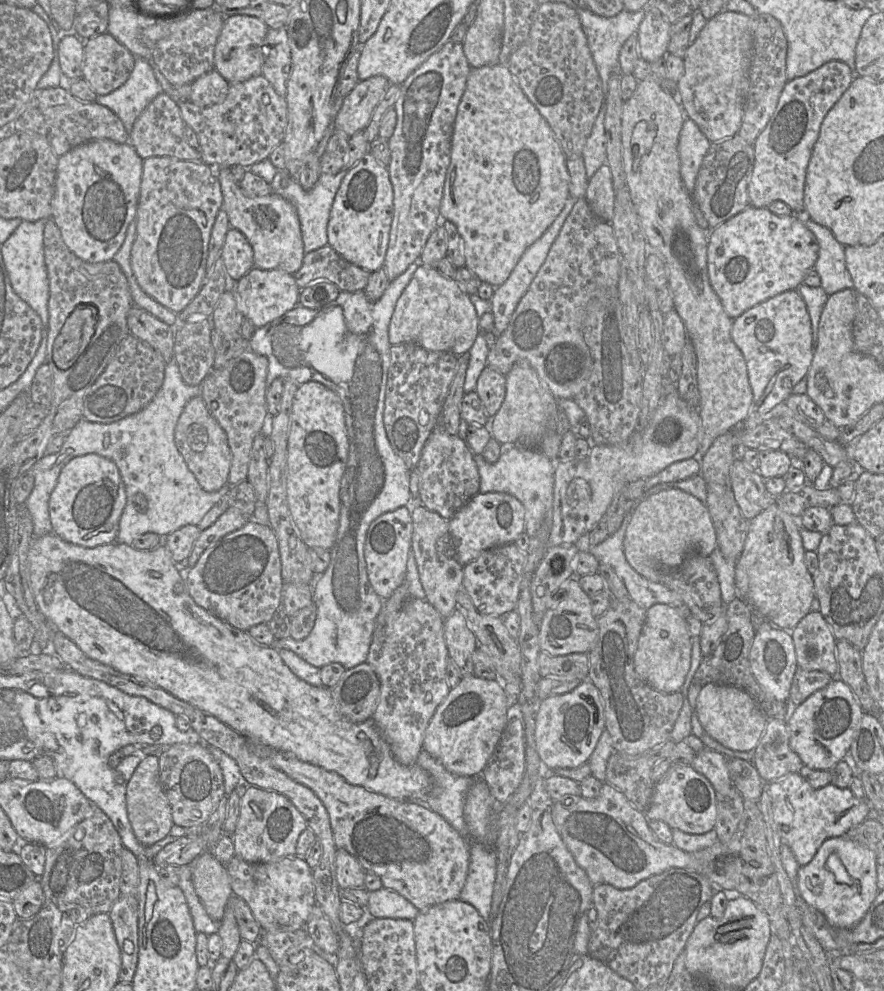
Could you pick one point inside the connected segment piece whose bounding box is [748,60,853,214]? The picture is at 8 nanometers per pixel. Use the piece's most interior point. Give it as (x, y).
(783, 149)

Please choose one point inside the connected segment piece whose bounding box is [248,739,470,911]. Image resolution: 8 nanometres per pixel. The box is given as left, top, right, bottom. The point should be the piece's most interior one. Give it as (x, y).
(416, 852)

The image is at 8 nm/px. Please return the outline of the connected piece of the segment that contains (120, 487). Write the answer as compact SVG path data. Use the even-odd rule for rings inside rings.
M98 454L75 457L61 470L50 496L49 513L53 532L71 544L88 548L113 543L125 505L125 486L112 460Z

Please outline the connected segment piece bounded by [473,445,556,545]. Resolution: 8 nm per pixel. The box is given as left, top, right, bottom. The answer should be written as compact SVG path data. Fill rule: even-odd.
M503 445L495 463L485 461L482 454L473 453L473 458L480 476L479 492L504 492L516 497L525 508L526 533L532 541L542 541L546 545L552 528L556 461L535 449L519 446L503 448Z

